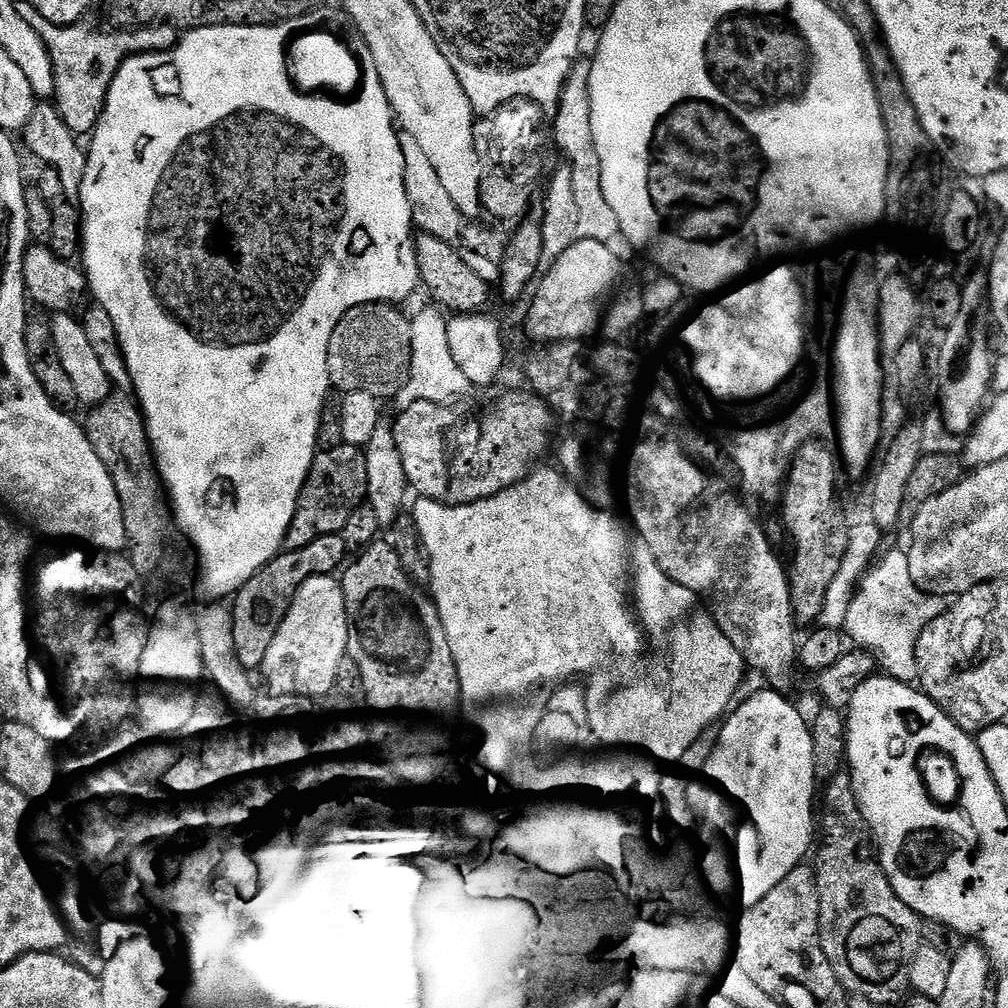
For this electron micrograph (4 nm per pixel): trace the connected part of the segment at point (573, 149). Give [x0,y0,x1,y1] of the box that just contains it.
[554,59,638,262]

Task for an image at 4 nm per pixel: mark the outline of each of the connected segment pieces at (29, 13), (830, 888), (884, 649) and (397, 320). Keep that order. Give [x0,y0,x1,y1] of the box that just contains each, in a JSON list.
[[16,2,178,136],[815,774,918,1006],[843,552,946,684],[328,302,412,392]]

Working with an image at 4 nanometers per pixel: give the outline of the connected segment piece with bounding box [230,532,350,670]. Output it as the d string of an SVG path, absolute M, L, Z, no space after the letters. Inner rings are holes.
M330 532L325 536L314 538L301 548L288 548L276 553L268 563L263 564L247 582L234 594L236 601L231 601L232 621L234 622L234 644L244 668L259 669L266 658L266 650L270 650L270 642L274 642L274 634L278 634L278 626L282 618L290 610L292 600L298 594L302 582L308 576L332 574L340 563L345 563L344 555L350 548L343 535Z

